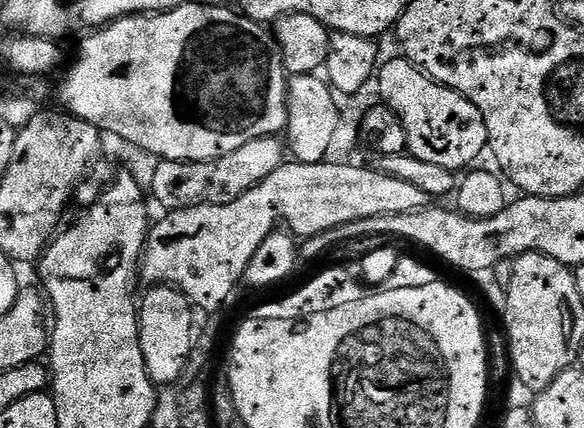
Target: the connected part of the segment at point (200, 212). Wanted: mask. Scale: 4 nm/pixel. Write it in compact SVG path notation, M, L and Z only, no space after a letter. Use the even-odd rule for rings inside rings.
M286 162L274 174L262 178L258 186L246 190L242 198L234 198L234 202L225 204L203 204L193 208L178 208L164 214L160 221L153 223L148 229L148 237L144 243L144 252L140 255L138 276L145 285L168 285L176 288L189 301L193 309L207 314L221 311L224 303L232 296L232 291L244 279L250 266L250 258L258 254L258 246L266 242L270 233L277 231L276 224L281 220L283 227L293 237L311 238L320 236L344 224L353 224L366 218L393 216L394 214L410 214L414 210L429 207L430 198L426 190L418 190L418 186L410 182L402 182L390 174L372 168L355 168L352 162L323 162L318 164L299 164Z

